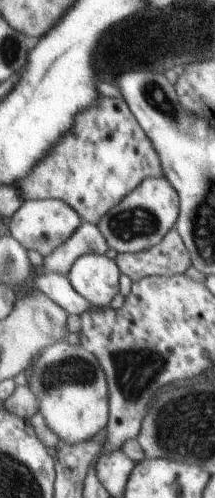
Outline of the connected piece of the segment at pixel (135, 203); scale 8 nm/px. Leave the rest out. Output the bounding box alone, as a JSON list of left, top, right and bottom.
[97,177,179,253]

